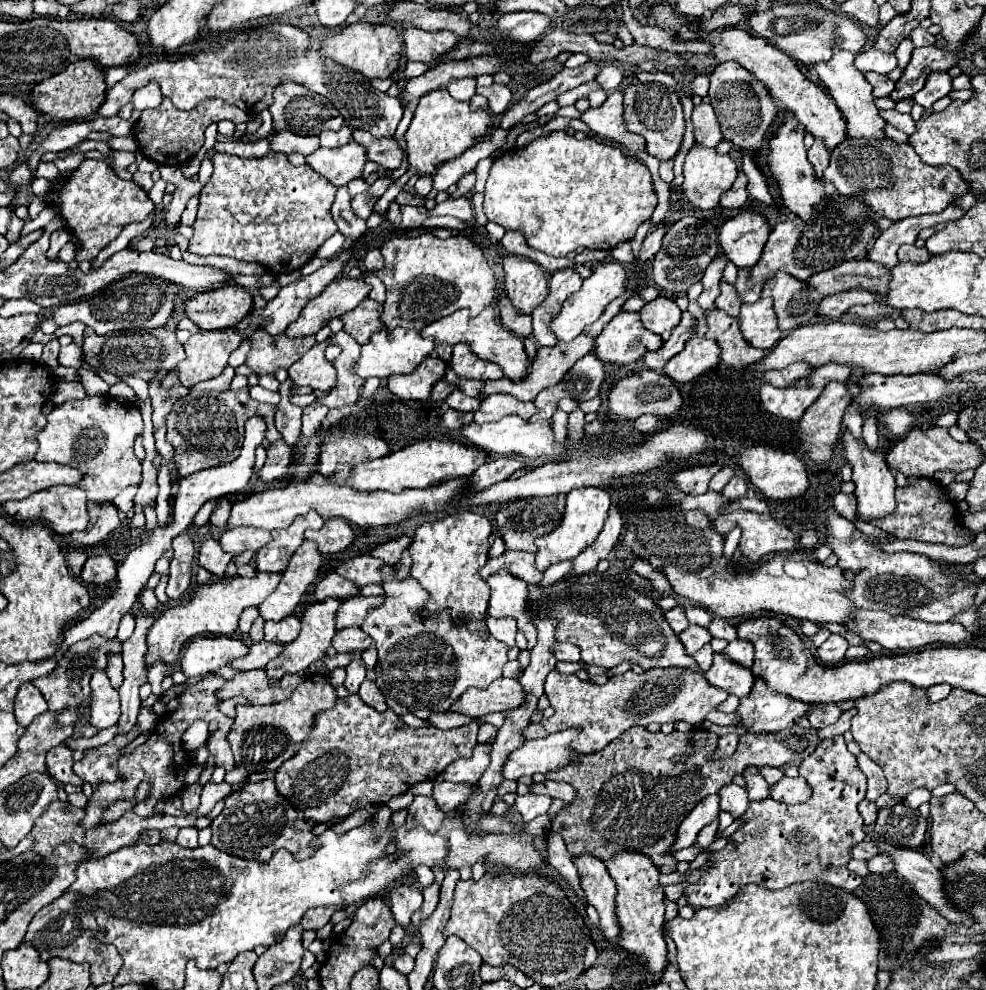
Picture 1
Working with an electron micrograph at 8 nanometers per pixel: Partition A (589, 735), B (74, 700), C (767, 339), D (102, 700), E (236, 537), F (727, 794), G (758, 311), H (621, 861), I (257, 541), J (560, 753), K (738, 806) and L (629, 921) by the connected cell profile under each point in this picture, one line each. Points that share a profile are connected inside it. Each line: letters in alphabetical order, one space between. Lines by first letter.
A
B
C G
D
E I
F K
H L
J

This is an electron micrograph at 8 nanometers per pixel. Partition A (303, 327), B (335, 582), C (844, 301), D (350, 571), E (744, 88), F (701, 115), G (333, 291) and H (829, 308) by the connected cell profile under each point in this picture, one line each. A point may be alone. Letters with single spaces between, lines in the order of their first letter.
A G
B
C H
D
E
F

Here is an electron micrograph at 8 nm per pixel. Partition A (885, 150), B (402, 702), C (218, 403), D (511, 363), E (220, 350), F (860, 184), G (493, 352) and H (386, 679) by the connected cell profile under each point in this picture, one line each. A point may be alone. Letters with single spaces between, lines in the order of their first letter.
A F
B H
C
D G
E

